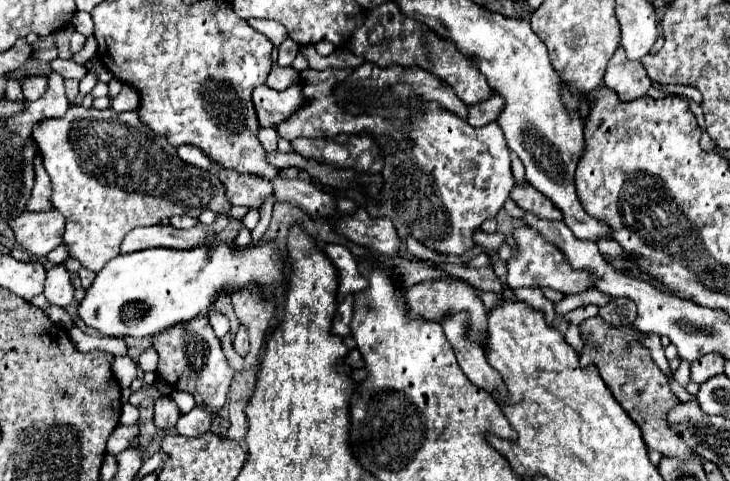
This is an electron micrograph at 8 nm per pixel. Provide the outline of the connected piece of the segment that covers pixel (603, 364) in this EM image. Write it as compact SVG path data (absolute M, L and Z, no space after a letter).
M597 315L597 317L585 319L579 325L579 333L583 339L581 365L589 365L589 363L597 365L601 379L611 389L617 403L639 425L647 447L653 451L659 451L661 455L679 457L679 459L687 459L687 455L697 455L691 447L685 445L681 435L677 437L677 431L673 431L673 427L669 427L667 413L673 407L677 407L679 399L671 391L669 379L651 361L649 349L639 341L639 331L633 325L613 327Z

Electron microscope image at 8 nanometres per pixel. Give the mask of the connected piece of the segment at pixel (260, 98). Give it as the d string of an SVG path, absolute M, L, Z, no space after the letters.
M297 83L283 91L261 85L253 91L253 103L259 117L259 125L275 129L281 121L289 119L289 115L297 113L309 101L303 95L303 87Z

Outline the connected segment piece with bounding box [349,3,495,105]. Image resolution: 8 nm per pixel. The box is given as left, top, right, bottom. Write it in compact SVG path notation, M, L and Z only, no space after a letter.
M383 3L371 9L363 27L353 33L349 49L353 55L363 57L363 61L375 63L379 67L391 67L391 65L421 67L447 81L447 85L455 91L455 95L467 105L487 101L489 97L495 95L493 87L489 87L481 71L477 71L477 67L469 61L469 57L465 59L465 55L457 49L457 45L451 39L437 35L437 31L425 27L425 23L421 21L405 17L397 3Z

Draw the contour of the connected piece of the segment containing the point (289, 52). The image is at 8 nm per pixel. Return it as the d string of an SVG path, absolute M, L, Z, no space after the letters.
M287 39L287 41L283 41L281 45L279 45L279 59L277 59L277 63L283 67L283 65L291 65L293 63L293 59L297 57L297 53L299 53L299 45L295 45L293 43L293 39Z

